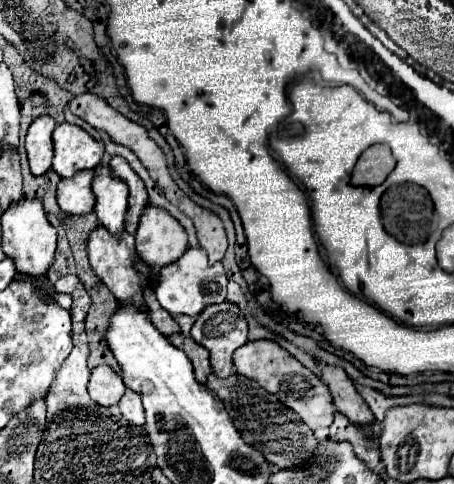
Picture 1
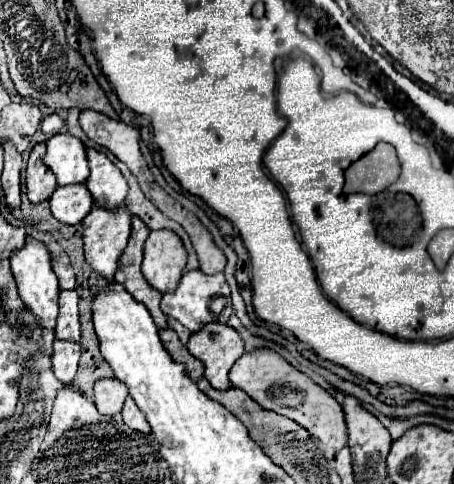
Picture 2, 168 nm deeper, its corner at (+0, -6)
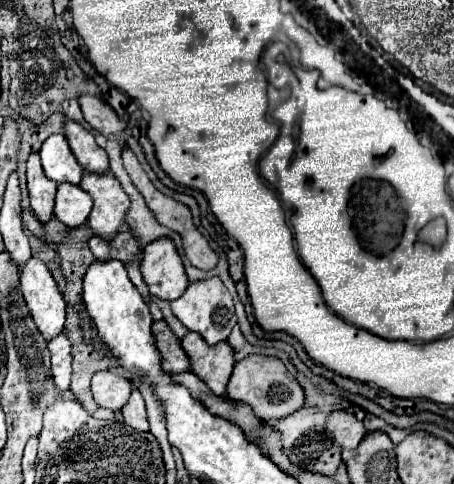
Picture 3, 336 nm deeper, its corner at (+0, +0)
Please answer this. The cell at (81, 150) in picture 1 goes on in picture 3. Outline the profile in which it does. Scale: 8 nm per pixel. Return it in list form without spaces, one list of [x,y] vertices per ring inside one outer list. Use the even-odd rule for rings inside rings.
[[[63,134],[49,136],[41,146],[41,162],[47,178],[55,180],[57,184],[69,182],[79,184],[83,176],[83,168],[77,164],[75,156],[69,150],[69,144]]]

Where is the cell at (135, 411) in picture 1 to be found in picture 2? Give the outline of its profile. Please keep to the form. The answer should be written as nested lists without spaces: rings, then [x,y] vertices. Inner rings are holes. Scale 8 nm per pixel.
[[[127,398],[125,400],[125,406],[123,406],[123,422],[129,426],[129,428],[133,428],[133,430],[137,430],[137,432],[151,432],[151,426],[147,424],[147,420],[145,420],[145,414],[137,408],[137,404],[133,402],[133,398]]]

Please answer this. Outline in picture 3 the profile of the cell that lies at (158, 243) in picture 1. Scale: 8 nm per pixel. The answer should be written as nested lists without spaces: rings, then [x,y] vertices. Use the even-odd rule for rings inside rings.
[[[159,238],[143,248],[141,274],[149,292],[161,300],[177,300],[189,286],[183,262],[169,238]]]

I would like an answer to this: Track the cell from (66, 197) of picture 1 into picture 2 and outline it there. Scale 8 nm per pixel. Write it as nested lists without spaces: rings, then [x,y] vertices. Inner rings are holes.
[[[85,184],[59,186],[49,202],[53,216],[63,224],[79,224],[93,208],[93,198]]]

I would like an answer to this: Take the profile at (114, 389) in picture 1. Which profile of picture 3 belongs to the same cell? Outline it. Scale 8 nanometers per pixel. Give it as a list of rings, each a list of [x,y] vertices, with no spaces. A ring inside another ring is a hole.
[[[113,370],[97,372],[91,380],[93,398],[101,408],[121,410],[125,406],[125,402],[129,400],[131,390],[133,390],[131,382]]]

